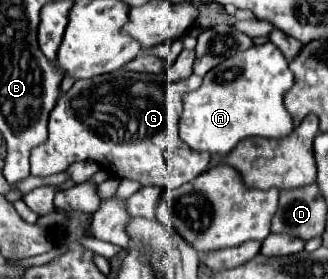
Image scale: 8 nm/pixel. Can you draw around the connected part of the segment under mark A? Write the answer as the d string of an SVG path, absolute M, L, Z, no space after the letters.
M273 43L253 45L213 67L199 89L183 95L179 135L193 151L229 155L245 137L287 137L293 119L285 111L283 99L293 87L293 73L287 59Z

